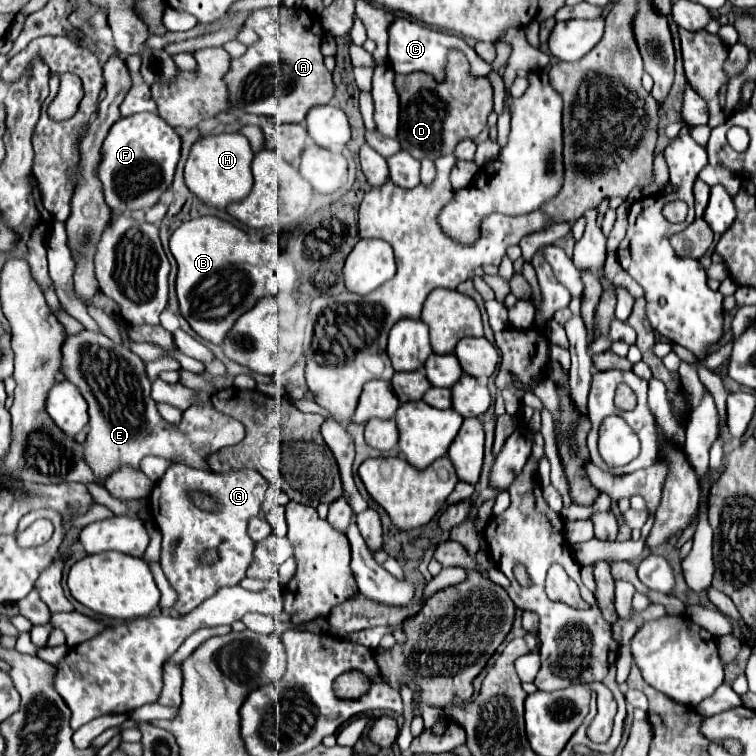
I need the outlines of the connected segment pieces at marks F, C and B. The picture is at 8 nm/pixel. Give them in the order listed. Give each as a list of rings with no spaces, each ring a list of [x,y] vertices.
[[[120,112],[121,117],[118,122],[114,122],[114,126],[112,126],[112,130],[108,132],[108,136],[106,136],[106,140],[104,140],[104,146],[102,146],[102,162],[100,162],[100,166],[98,166],[98,178],[100,178],[100,182],[102,182],[102,186],[104,186],[104,196],[106,196],[106,204],[114,210],[114,212],[132,212],[132,210],[144,210],[144,208],[150,208],[150,206],[154,206],[158,200],[160,200],[160,196],[162,196],[162,192],[172,184],[172,178],[174,178],[174,170],[176,170],[176,164],[178,164],[178,160],[180,160],[180,136],[174,132],[174,128],[172,126],[168,126],[158,114],[132,114],[132,116],[122,116],[122,112]]]
[[[398,18],[394,20],[390,26],[388,26],[388,60],[390,60],[390,66],[396,74],[410,74],[410,72],[416,72],[416,70],[424,70],[428,74],[432,74],[436,80],[442,78],[442,66],[444,66],[444,56],[450,48],[458,48],[462,50],[468,60],[470,60],[470,68],[472,68],[472,74],[476,76],[488,76],[492,72],[492,64],[488,64],[486,60],[482,60],[472,46],[466,44],[464,38],[458,38],[458,36],[452,36],[452,34],[446,34],[446,32],[438,32],[438,30],[432,30],[432,28],[426,28],[418,22],[410,22],[406,18]]]
[[[200,216],[184,222],[170,236],[170,252],[178,264],[176,294],[190,328],[202,338],[220,344],[230,326],[262,296],[276,296],[294,286],[294,268],[286,262],[278,244],[252,242],[248,234],[216,216]]]

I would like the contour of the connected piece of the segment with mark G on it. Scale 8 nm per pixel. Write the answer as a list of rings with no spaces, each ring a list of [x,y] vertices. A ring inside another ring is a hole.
[[[170,464],[170,468],[166,470],[164,478],[154,486],[154,492],[150,496],[150,514],[156,520],[160,532],[162,532],[162,552],[160,552],[160,564],[164,570],[164,576],[168,578],[170,586],[176,590],[178,598],[174,602],[174,610],[184,616],[190,610],[194,610],[198,604],[202,604],[206,598],[210,598],[212,594],[216,594],[216,590],[224,588],[224,586],[236,586],[240,584],[240,580],[246,576],[246,568],[252,562],[252,552],[254,552],[254,542],[248,536],[248,520],[252,516],[260,514],[260,506],[264,502],[264,494],[266,494],[268,482],[264,476],[260,476],[256,470],[236,470],[230,474],[216,474],[216,472],[200,472],[200,470],[192,470],[184,464]],[[194,492],[202,492],[208,494],[214,502],[216,508],[212,512],[200,510],[194,500],[192,494]],[[210,548],[216,548],[220,552],[220,560],[214,564],[200,564],[200,552],[206,552]]]

